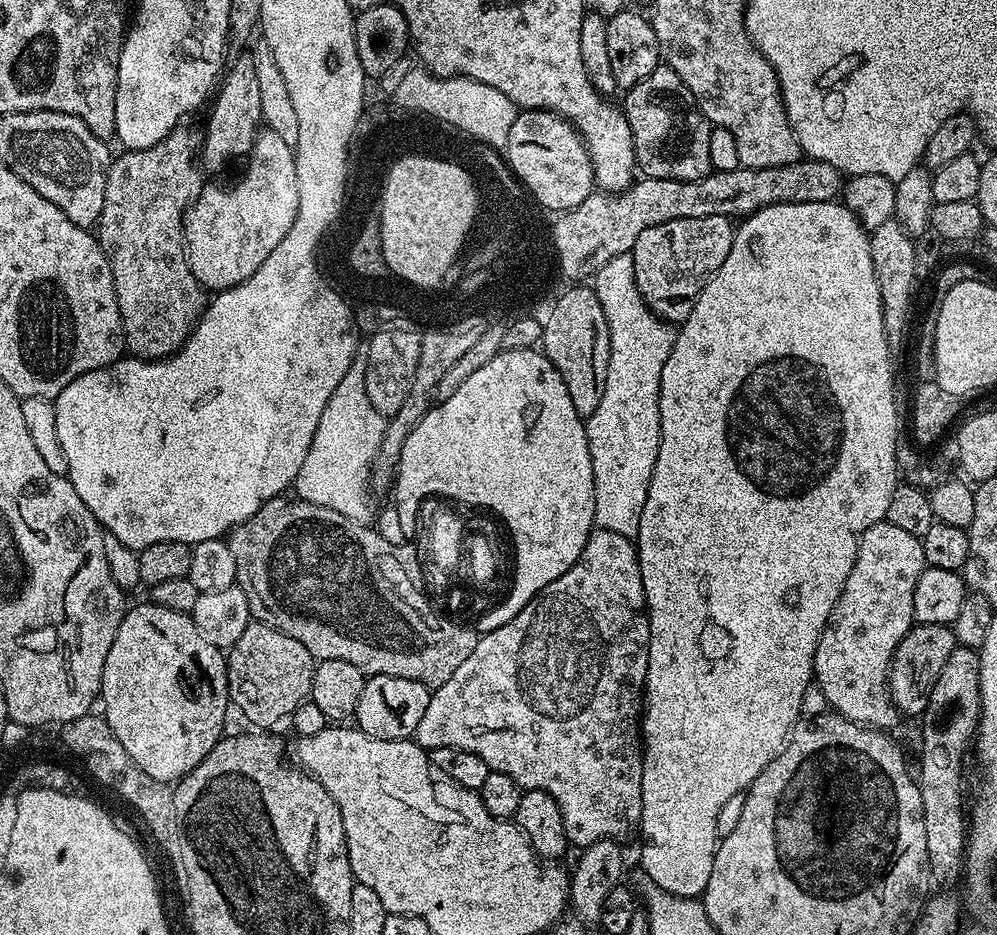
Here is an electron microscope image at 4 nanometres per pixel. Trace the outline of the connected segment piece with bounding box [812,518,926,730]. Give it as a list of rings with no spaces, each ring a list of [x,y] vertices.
[[[887,518],[862,534],[854,570],[850,570],[850,578],[846,578],[846,586],[822,630],[812,663],[815,684],[826,694],[829,709],[839,716],[881,730],[893,730],[902,721],[902,714],[888,690],[888,669],[892,667],[892,655],[898,642],[906,638],[914,623],[914,586],[918,586],[918,578],[925,567],[923,539],[894,526]]]

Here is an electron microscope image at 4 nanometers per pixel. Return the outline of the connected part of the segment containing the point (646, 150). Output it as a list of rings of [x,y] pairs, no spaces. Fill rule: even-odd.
[[[667,66],[655,68],[642,82],[623,93],[624,117],[630,122],[630,134],[636,151],[636,167],[647,178],[671,180],[700,180],[713,171],[710,162],[712,128],[702,125],[700,109],[689,106],[676,116],[676,100],[684,92],[684,83]]]

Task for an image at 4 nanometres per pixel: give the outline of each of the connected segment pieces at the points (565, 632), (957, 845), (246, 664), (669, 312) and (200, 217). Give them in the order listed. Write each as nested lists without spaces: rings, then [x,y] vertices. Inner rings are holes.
[[[593,527],[592,533],[588,535],[586,546],[578,558],[578,562],[574,562],[574,566],[570,566],[570,570],[566,570],[566,574],[562,574],[557,580],[547,584],[523,610],[518,614],[514,614],[514,618],[510,618],[510,622],[506,622],[494,630],[483,633],[483,635],[477,639],[474,650],[470,653],[470,658],[466,658],[466,662],[462,662],[462,666],[458,666],[458,670],[454,670],[453,676],[450,677],[450,682],[446,682],[441,688],[437,688],[432,692],[430,702],[426,706],[426,714],[422,714],[422,722],[418,722],[418,730],[416,731],[414,739],[416,743],[425,750],[441,748],[442,746],[450,746],[458,750],[470,750],[470,754],[478,754],[478,758],[482,758],[482,762],[486,762],[486,766],[491,771],[510,774],[510,778],[514,778],[514,782],[518,782],[518,786],[522,790],[542,790],[546,794],[550,794],[550,798],[554,798],[554,802],[558,802],[558,810],[562,810],[562,826],[566,826],[566,838],[568,839],[568,843],[575,847],[577,844],[577,849],[583,850],[589,848],[591,844],[599,840],[616,840],[617,838],[621,838],[620,836],[626,835],[631,828],[633,831],[633,829],[639,825],[640,815],[642,814],[642,770],[644,769],[642,705],[644,702],[644,683],[646,682],[646,674],[648,673],[649,646],[650,626],[648,625],[648,614],[644,602],[644,587],[642,586],[642,574],[640,573],[640,559],[636,557],[635,543],[631,540],[627,540],[622,534],[614,534],[614,530]]]
[[[956,647],[955,650],[950,654],[950,658],[946,658],[946,666],[942,666],[942,671],[938,674],[937,680],[934,681],[934,690],[930,690],[930,698],[926,702],[926,710],[924,711],[923,717],[922,717],[922,723],[924,725],[920,728],[920,776],[918,772],[918,783],[920,786],[920,793],[922,794],[922,822],[926,822],[926,854],[928,855],[928,861],[930,862],[930,870],[932,871],[932,879],[935,881],[937,885],[939,884],[952,884],[955,882],[956,879],[960,876],[960,868],[962,872],[962,867],[965,865],[966,862],[966,818],[960,814],[960,759],[964,756],[964,750],[967,748],[969,749],[970,743],[973,741],[975,732],[976,732],[976,726],[980,722],[980,654],[977,649],[974,648],[962,648],[962,647]]]
[[[253,622],[242,630],[242,638],[227,649],[228,699],[249,720],[252,726],[268,726],[279,720],[287,721],[292,711],[309,699],[317,661],[302,642],[294,642],[290,634],[282,634],[259,622]]]
[[[727,216],[678,218],[642,230],[630,255],[634,262],[634,282],[650,311],[669,322],[685,320],[690,310],[694,310],[694,302],[704,288],[704,279],[726,262],[733,235],[734,224]]]
[[[261,130],[256,134],[246,163],[248,169],[244,177],[233,188],[204,187],[200,197],[184,213],[184,247],[188,254],[188,265],[192,267],[194,278],[198,278],[206,290],[223,290],[246,282],[246,278],[250,278],[250,274],[254,274],[254,270],[266,262],[270,250],[274,250],[274,246],[278,246],[278,242],[290,234],[294,218],[298,218],[298,170],[293,145],[282,142],[278,134]]]

